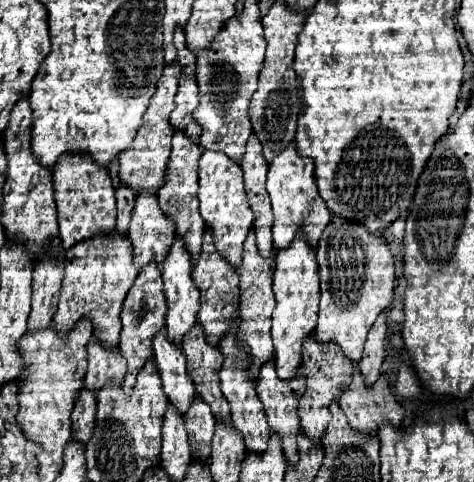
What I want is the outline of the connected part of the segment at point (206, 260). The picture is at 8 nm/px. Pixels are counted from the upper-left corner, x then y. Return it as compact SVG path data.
M206 228L206 232L204 232L202 252L200 252L200 258L194 262L192 278L196 280L196 286L200 288L198 320L204 326L208 342L216 346L220 342L220 338L226 334L230 320L236 316L236 310L238 310L238 290L240 290L238 282L240 280L238 280L236 270L230 266L230 262L224 260L224 256L220 256L220 252L216 252L210 228Z

